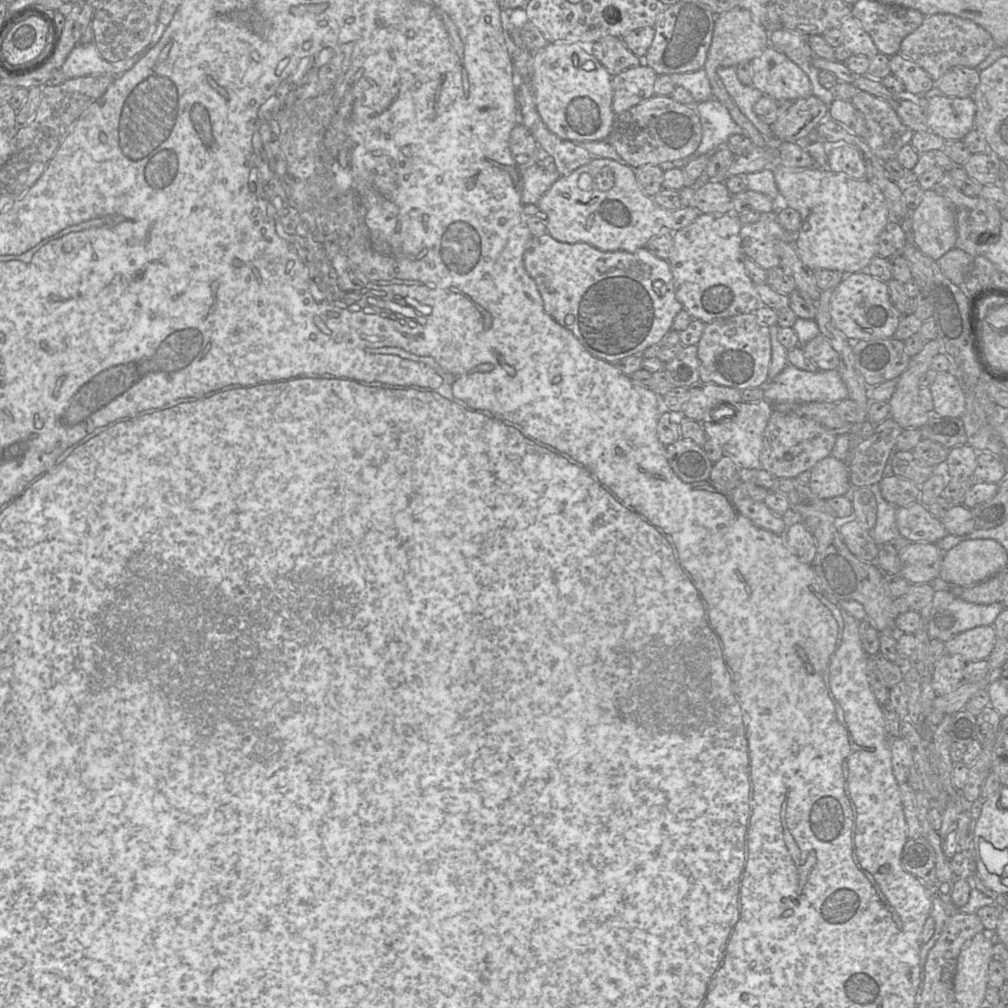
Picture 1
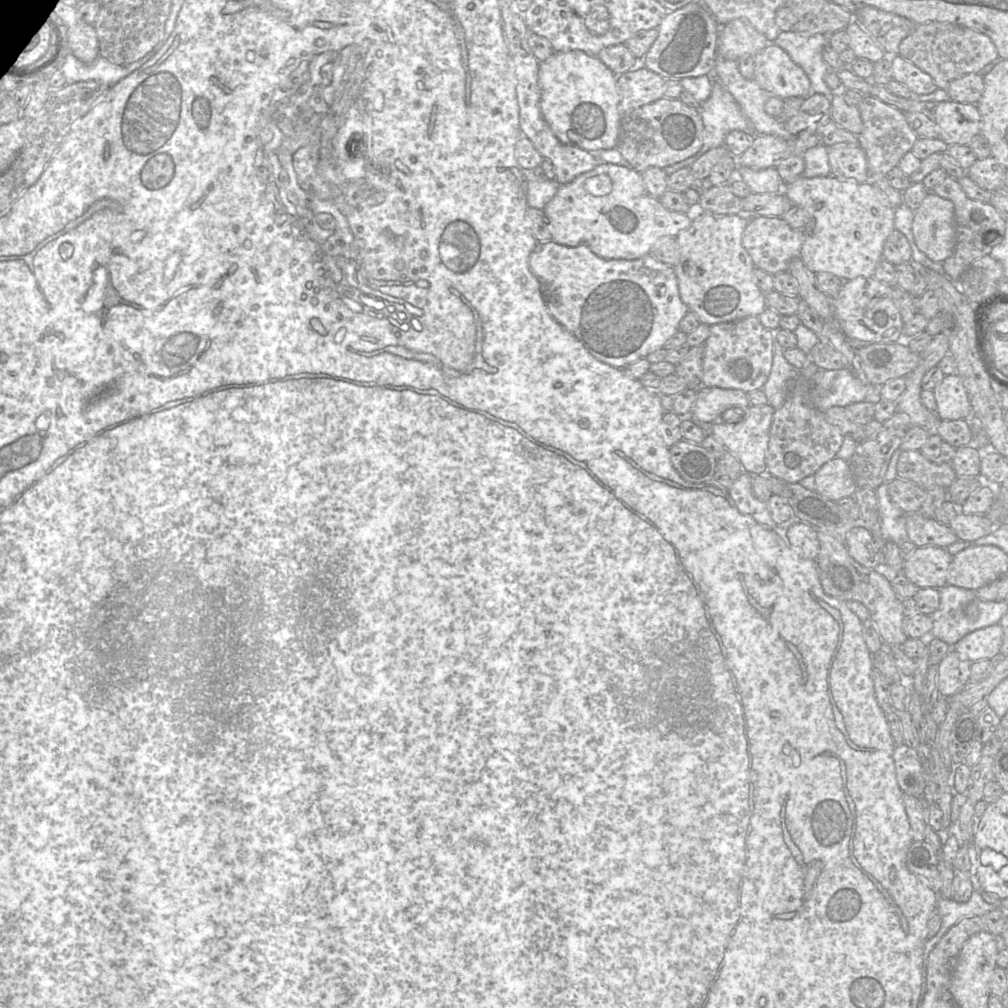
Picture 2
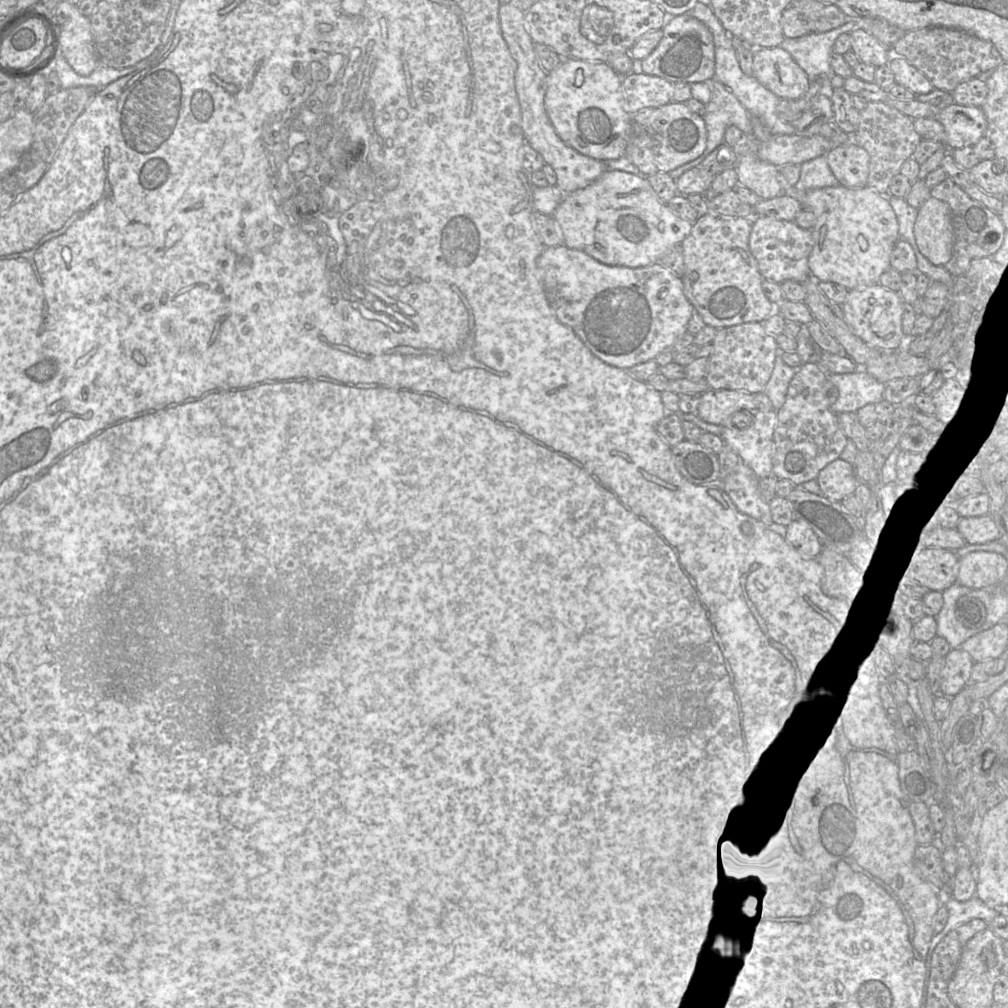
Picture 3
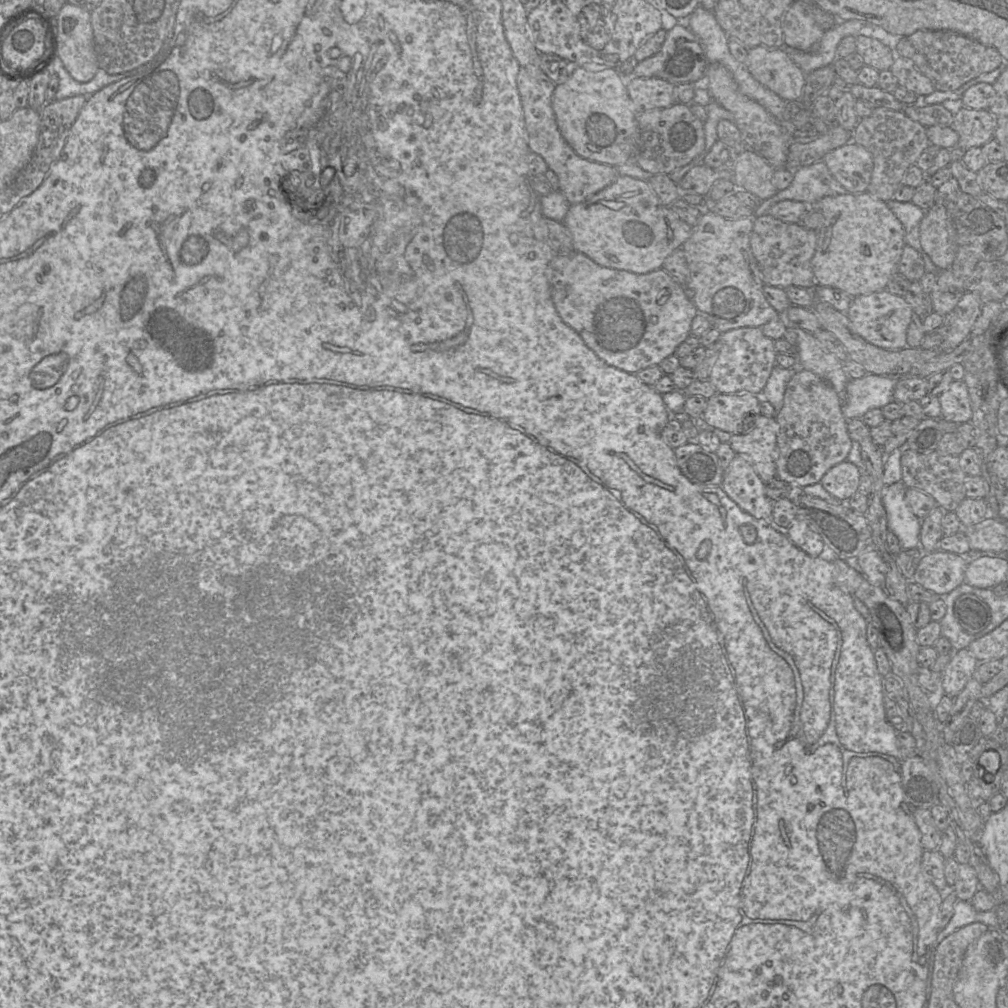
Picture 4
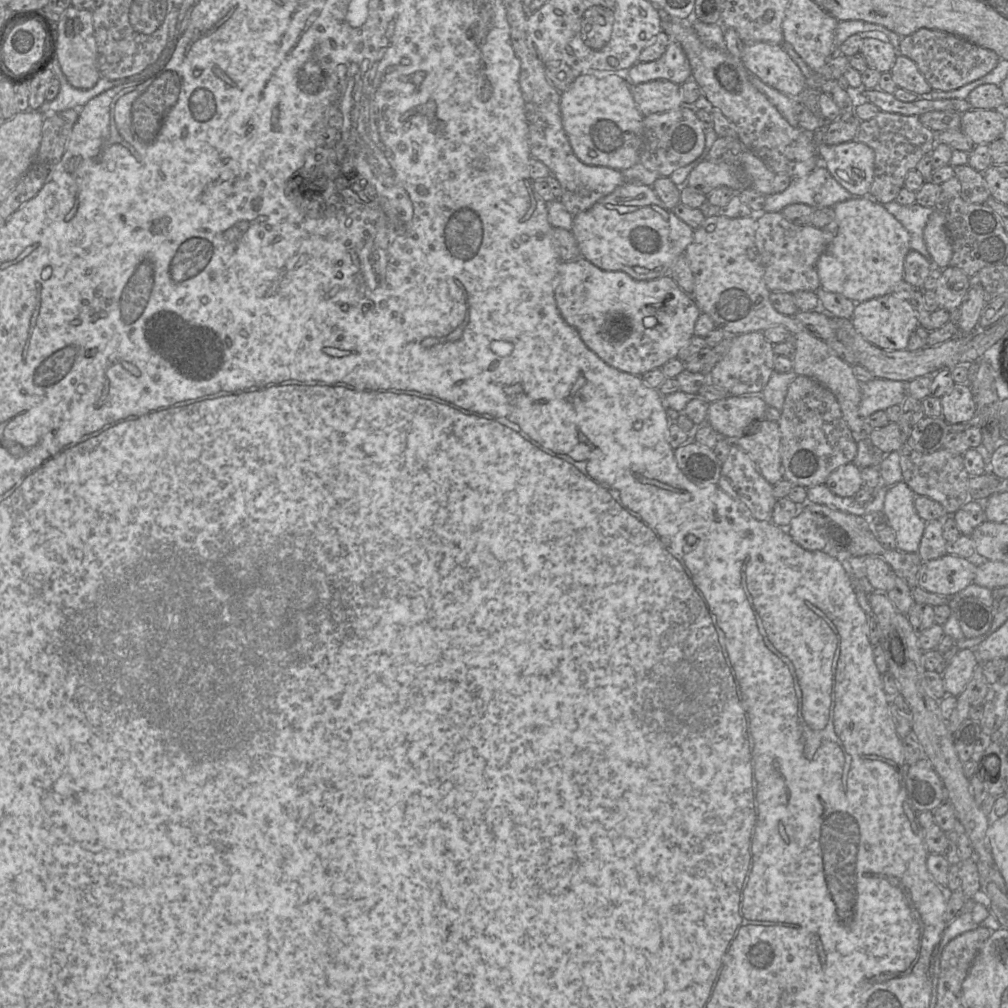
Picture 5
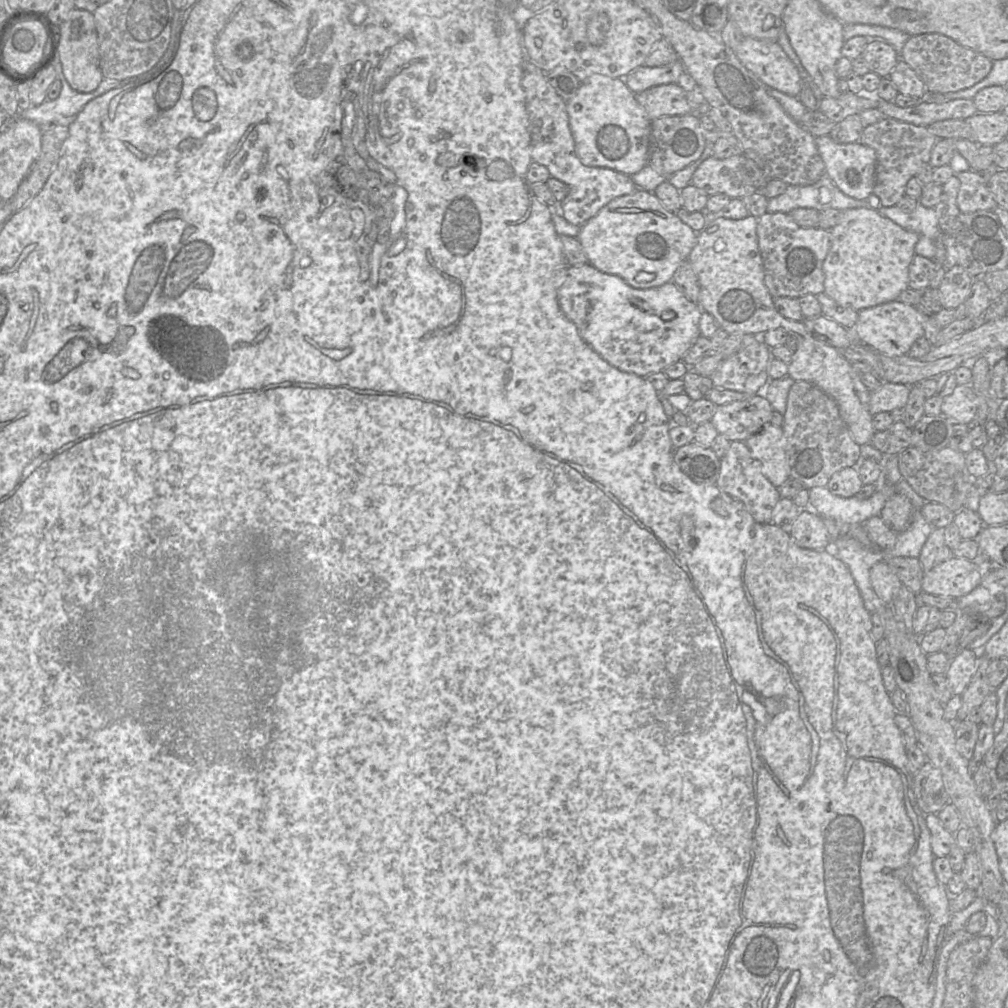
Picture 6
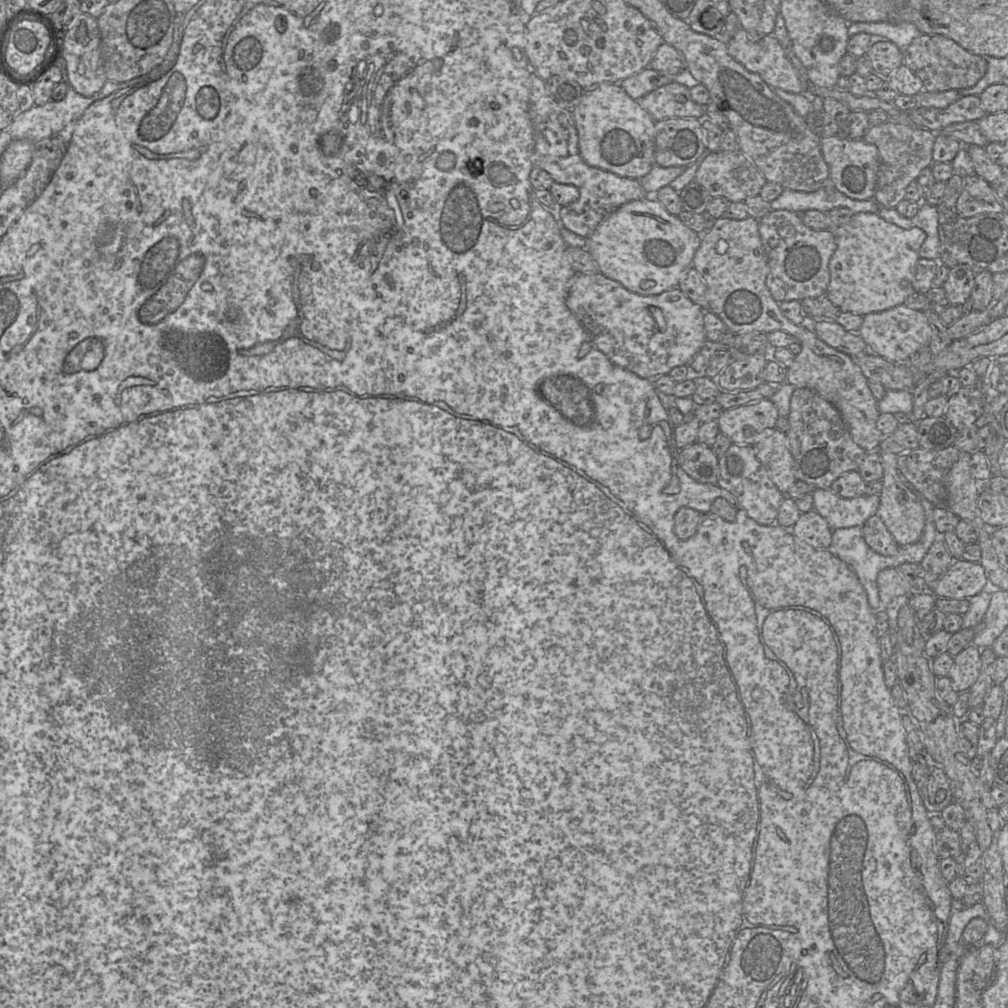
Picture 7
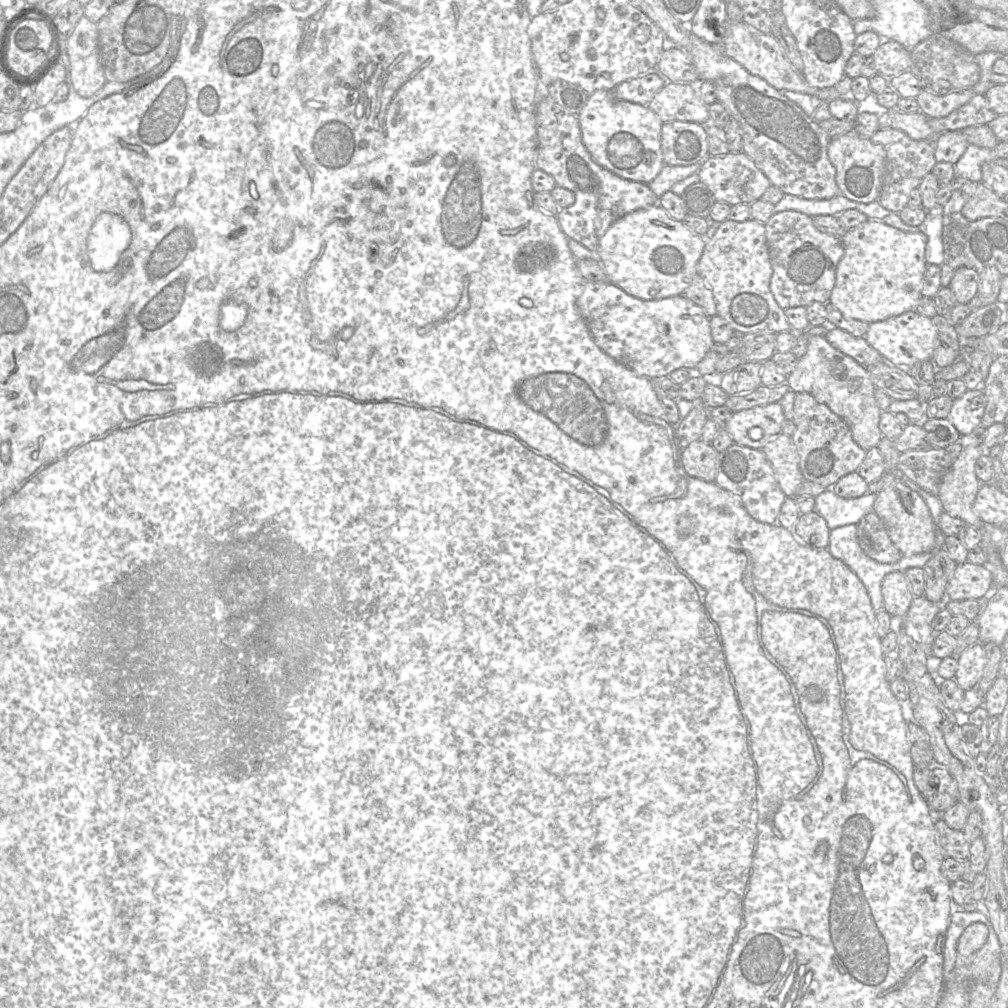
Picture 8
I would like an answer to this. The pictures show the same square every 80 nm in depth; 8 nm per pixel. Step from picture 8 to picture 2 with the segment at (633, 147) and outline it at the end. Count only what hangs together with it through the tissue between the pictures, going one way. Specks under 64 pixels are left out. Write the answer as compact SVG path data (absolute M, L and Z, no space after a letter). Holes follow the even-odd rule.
M583 51L554 52L539 65L540 108L555 136L564 144L577 146L588 152L617 148L622 115L618 111L617 76L596 56Z

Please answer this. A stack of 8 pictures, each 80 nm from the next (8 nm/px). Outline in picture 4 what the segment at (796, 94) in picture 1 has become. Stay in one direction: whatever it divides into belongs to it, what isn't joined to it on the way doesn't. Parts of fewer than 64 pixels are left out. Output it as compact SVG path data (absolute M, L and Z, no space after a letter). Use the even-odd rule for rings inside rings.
M753 47L744 65L758 82L783 100L796 101L802 95L806 75L784 49Z

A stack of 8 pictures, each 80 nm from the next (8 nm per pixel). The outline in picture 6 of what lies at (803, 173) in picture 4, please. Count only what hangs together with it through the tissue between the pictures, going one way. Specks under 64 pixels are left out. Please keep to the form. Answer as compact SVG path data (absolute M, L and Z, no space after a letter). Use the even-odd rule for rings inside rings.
M824 174L816 183L807 186L788 185L785 191L768 199L767 212L790 213L796 208L813 208L818 211L825 209L839 209L868 207L878 211L880 202L874 194L868 199L857 200L843 193L832 181L828 174Z

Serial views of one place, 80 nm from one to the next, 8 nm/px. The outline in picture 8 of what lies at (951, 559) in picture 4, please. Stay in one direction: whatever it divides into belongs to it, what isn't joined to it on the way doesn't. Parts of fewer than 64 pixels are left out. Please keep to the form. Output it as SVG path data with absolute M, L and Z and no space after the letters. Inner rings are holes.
M963 562L956 564L946 589L946 599L959 601L981 599L992 585L991 573L980 564Z

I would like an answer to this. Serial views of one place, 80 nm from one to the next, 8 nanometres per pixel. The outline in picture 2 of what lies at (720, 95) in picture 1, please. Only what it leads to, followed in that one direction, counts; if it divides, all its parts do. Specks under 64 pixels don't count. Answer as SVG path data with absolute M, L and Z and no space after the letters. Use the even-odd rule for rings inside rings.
M738 18L720 27L717 54L718 57L738 61L743 56L754 56L768 44L747 19Z

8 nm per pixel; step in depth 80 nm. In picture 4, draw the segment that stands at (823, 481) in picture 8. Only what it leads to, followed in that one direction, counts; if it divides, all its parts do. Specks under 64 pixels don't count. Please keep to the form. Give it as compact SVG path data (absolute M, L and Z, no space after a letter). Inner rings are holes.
M802 369L789 381L784 405L775 418L777 435L777 478L800 487L819 483L833 466L846 461L851 450L842 402L834 388L811 371Z

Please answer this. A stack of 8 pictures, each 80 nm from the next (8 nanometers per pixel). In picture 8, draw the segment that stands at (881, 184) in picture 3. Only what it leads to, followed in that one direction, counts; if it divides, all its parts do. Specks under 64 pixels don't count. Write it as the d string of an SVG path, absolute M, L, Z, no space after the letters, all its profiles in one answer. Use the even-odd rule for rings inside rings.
M896 128L878 129L871 137L873 143L880 144L886 151L884 179L879 203L890 212L899 213L907 206L910 192L917 188L924 176L930 173L936 164L935 137L926 140L913 140Z

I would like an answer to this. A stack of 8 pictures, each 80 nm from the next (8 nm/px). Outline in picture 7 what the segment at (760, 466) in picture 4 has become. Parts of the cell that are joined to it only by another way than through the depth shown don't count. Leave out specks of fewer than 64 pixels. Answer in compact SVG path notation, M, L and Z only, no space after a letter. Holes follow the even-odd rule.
M773 429L770 435L753 447L757 459L766 468L774 485L786 496L789 488L797 480L786 433Z

